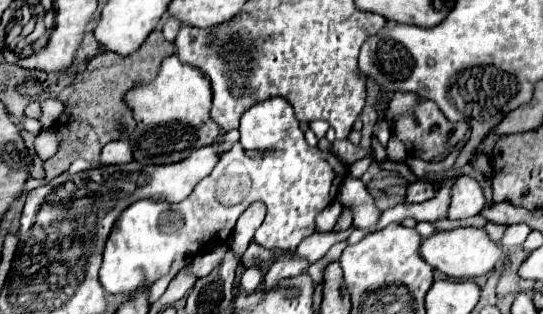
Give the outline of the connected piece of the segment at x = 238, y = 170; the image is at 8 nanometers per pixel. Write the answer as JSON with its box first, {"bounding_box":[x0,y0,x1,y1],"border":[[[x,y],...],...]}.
{"bounding_box":[99,99,347,293],"border":[[[269,99],[269,101],[257,103],[255,107],[261,107],[261,127],[267,127],[267,129],[269,129],[269,149],[271,149],[271,153],[261,151],[263,155],[249,157],[246,155],[245,149],[237,142],[229,151],[221,155],[221,159],[219,159],[219,163],[215,165],[213,173],[211,173],[209,177],[201,179],[201,181],[197,183],[197,187],[193,189],[193,193],[191,193],[187,199],[183,199],[181,203],[165,203],[165,201],[153,201],[153,199],[139,199],[139,201],[135,201],[133,205],[129,205],[129,207],[117,217],[117,225],[113,225],[113,229],[111,229],[111,233],[109,233],[109,239],[107,239],[107,243],[105,243],[103,265],[101,265],[101,269],[99,269],[99,273],[101,273],[99,281],[101,281],[101,285],[103,285],[103,289],[105,289],[107,293],[133,293],[139,285],[143,285],[143,283],[149,283],[149,285],[151,285],[151,283],[155,283],[159,277],[163,277],[163,275],[169,271],[169,267],[171,267],[171,263],[173,263],[173,259],[175,259],[177,255],[183,255],[183,253],[185,253],[185,255],[193,255],[193,253],[199,253],[203,245],[227,241],[229,235],[231,235],[231,231],[233,231],[233,227],[235,227],[235,223],[237,223],[237,219],[239,219],[239,215],[247,209],[247,205],[251,205],[251,203],[255,203],[255,201],[263,201],[263,203],[267,205],[267,217],[265,217],[263,225],[261,225],[261,227],[257,229],[257,233],[255,233],[255,241],[257,241],[259,245],[263,245],[263,247],[267,247],[267,249],[283,249],[283,251],[291,253],[291,251],[297,249],[297,245],[299,245],[305,237],[309,237],[309,235],[315,233],[315,215],[321,213],[321,211],[335,199],[335,195],[337,195],[337,191],[339,191],[339,187],[341,187],[341,183],[343,183],[343,177],[345,177],[347,169],[345,169],[345,165],[343,165],[341,161],[337,161],[335,155],[325,155],[319,147],[309,147],[309,145],[307,145],[307,141],[305,141],[305,137],[303,137],[303,131],[299,129],[299,123],[297,123],[297,119],[295,119],[295,115],[293,115],[293,109],[291,109],[291,105],[289,105],[285,99]]]}

